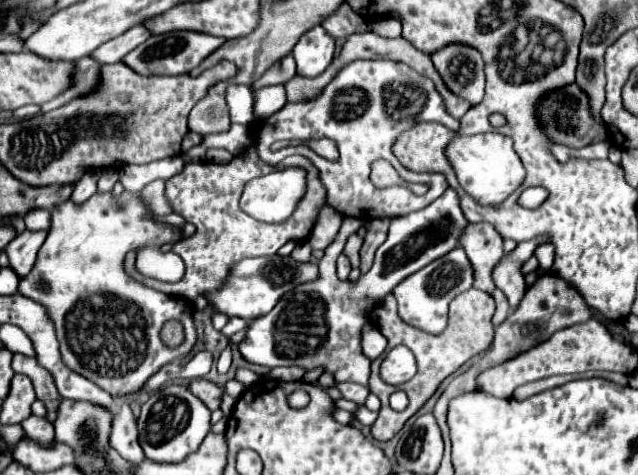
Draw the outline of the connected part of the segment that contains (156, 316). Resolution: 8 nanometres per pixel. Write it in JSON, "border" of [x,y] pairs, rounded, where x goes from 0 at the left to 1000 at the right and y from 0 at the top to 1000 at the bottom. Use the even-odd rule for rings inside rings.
{"border":[[[163,406],[163,411],[141,415],[129,432],[116,432],[110,423],[91,432],[82,444],[82,478],[69,516],[60,528],[53,566],[38,587],[31,587],[28,600],[31,621],[72,646],[75,667],[85,676],[88,688],[97,760],[103,760],[103,768],[110,768],[113,781],[147,802],[172,832],[188,832],[188,836],[219,823],[235,789],[241,789],[254,768],[285,756],[307,722],[301,646],[295,634],[279,625],[263,625],[219,596],[213,600],[213,592],[207,592],[194,575],[194,562],[191,562],[194,583],[179,587],[179,592],[188,587],[188,600],[182,596],[182,608],[176,608],[176,600],[169,608],[169,541],[197,541],[201,528],[226,520],[229,512],[270,512],[285,499],[276,478],[245,469],[235,461],[235,453],[238,448],[226,440],[226,432],[219,427],[216,406],[213,411],[194,406],[185,419],[176,415],[172,406]],[[266,672],[282,676],[288,688],[288,718],[279,731],[260,731],[257,718],[251,714],[251,693]]]}

